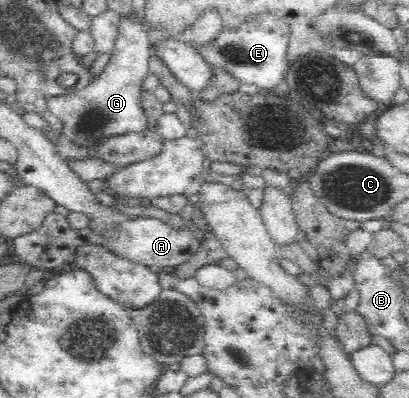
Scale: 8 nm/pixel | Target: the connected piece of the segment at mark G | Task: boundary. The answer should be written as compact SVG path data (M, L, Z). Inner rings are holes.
M122 17L115 46L103 72L82 88L50 97L48 110L62 121L54 149L58 157L66 163L99 159L95 147L112 136L122 136L130 132L141 133L146 128L142 82L150 74L149 62L151 41L139 20Z

